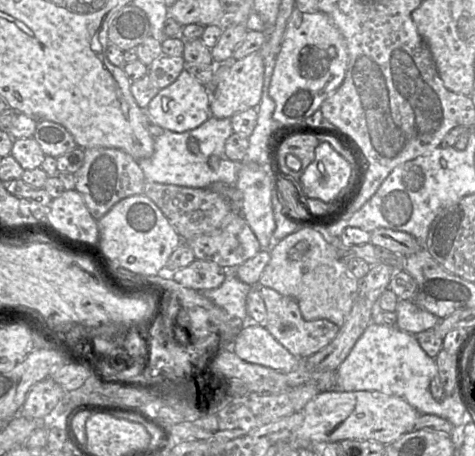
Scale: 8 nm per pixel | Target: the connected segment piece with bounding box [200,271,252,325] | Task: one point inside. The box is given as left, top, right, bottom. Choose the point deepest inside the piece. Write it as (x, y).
(231, 295)

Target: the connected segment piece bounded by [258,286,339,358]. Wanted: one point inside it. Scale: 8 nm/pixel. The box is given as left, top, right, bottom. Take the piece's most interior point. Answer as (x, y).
(302, 338)

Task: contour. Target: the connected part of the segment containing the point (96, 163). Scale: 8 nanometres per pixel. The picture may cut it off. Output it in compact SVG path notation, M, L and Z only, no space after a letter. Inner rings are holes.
M86 148L84 154L84 163L74 174L75 190L81 193L95 220L102 218L120 200L143 194L145 175L131 155L116 148Z

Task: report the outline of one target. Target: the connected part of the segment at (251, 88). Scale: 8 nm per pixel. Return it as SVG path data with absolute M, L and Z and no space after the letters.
M258 51L226 63L228 70L211 89L210 115L219 119L257 107L263 88L264 63Z

